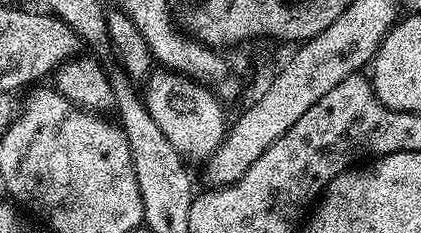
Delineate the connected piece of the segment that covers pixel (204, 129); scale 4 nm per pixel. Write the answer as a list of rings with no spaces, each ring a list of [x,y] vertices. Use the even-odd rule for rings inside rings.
[[[165,69],[153,70],[144,86],[142,96],[145,107],[172,147],[192,163],[209,159],[211,153],[221,145],[228,130],[228,118],[224,115],[221,100],[194,80]]]

